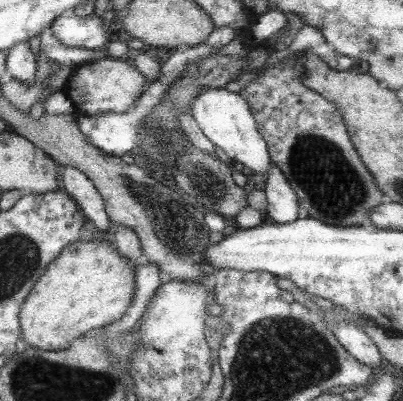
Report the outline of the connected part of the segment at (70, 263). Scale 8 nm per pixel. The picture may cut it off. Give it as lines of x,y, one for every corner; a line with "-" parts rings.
109,237
103,239
101,245
99,245
99,239
90,238
85,241
76,241
76,243
69,244
67,248
64,249
63,253
59,254
59,257
56,257
51,264
48,265
47,271
43,276
40,277
40,280
35,283
33,289
29,292
29,295
25,297
24,304
21,305
20,309
20,318
21,325
24,330
24,337
21,337
28,347
39,348
43,351
59,351
67,350
67,348
72,347
72,344
77,339
86,337
87,335
91,337
96,337
97,332
101,328
112,324
114,321
120,320
121,317
125,315
128,311
129,305
132,304
133,297
136,295
136,268
129,265
127,259
123,259
123,256
113,247
109,242

